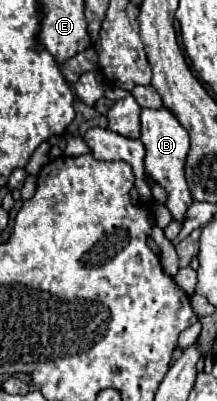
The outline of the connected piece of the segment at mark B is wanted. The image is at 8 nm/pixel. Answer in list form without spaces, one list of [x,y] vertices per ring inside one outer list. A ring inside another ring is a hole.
[[[143,109],[141,111],[141,141],[145,145],[145,173],[155,179],[167,191],[167,209],[171,211],[173,221],[185,223],[187,207],[193,203],[185,181],[185,157],[189,153],[189,135],[175,119],[175,115],[167,109]]]

